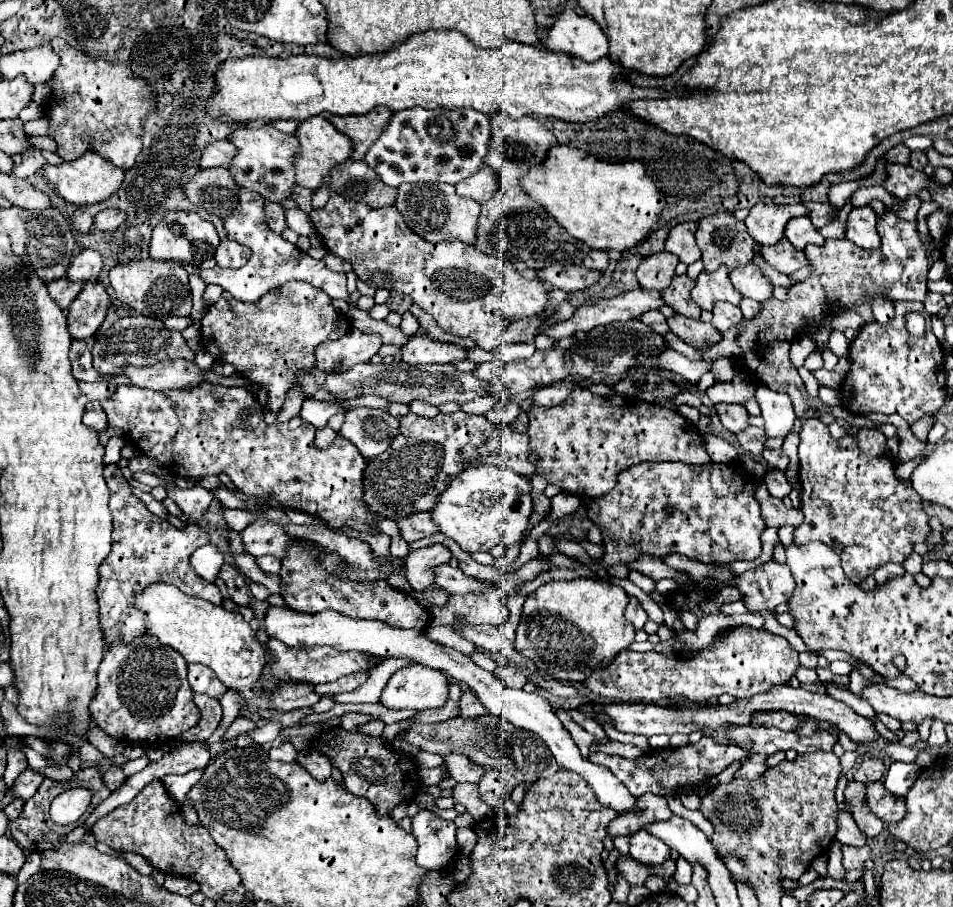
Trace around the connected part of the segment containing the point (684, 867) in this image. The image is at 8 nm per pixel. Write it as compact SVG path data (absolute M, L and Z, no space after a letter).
M679 857L675 863L677 863L677 871L673 875L673 881L679 885L687 885L689 877L691 877L691 863L685 861L683 857Z

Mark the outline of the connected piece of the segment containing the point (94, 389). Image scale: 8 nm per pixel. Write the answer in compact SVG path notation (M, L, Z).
M79 383L80 390L87 396L89 401L94 399L111 399L111 395L115 393L115 385L113 383Z

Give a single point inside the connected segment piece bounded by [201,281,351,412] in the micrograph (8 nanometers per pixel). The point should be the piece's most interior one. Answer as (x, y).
(266, 340)

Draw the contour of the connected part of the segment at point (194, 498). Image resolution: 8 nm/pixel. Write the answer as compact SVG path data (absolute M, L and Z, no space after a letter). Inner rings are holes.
M195 485L191 489L181 489L181 487L173 487L169 489L169 499L173 499L181 511L193 519L201 517L206 512L214 496L201 485Z

